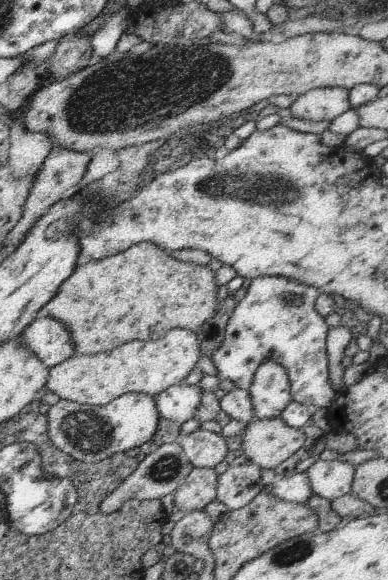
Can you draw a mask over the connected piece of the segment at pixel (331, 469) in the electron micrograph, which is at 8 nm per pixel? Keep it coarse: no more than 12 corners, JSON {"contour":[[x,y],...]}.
{"contour":[[318,460],[304,472],[313,496],[351,493],[349,462]]}

